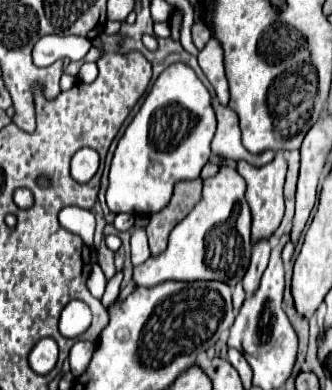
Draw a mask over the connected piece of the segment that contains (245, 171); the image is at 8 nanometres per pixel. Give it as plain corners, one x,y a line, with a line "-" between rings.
279,152
275,160
267,166
255,168
247,162
237,162
237,172
245,178
247,182
247,202
253,214
253,226
251,226
251,242
257,244
261,238
271,238
273,232
279,228
281,218
283,218
283,184
285,184
285,172
287,172
287,162
283,160
283,154

